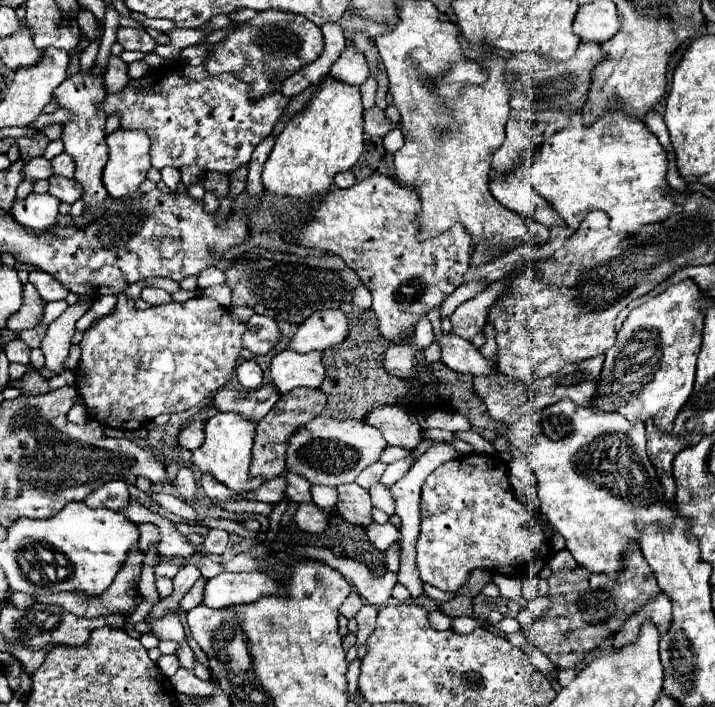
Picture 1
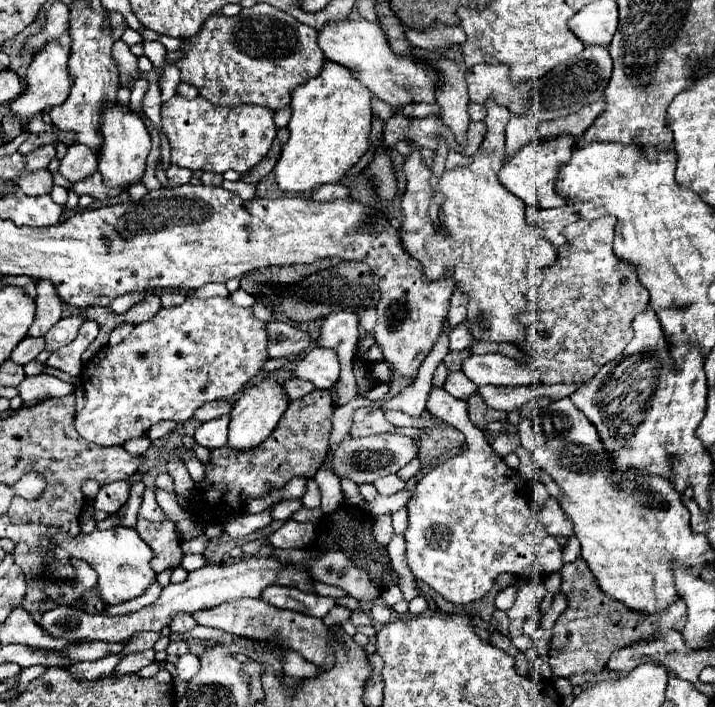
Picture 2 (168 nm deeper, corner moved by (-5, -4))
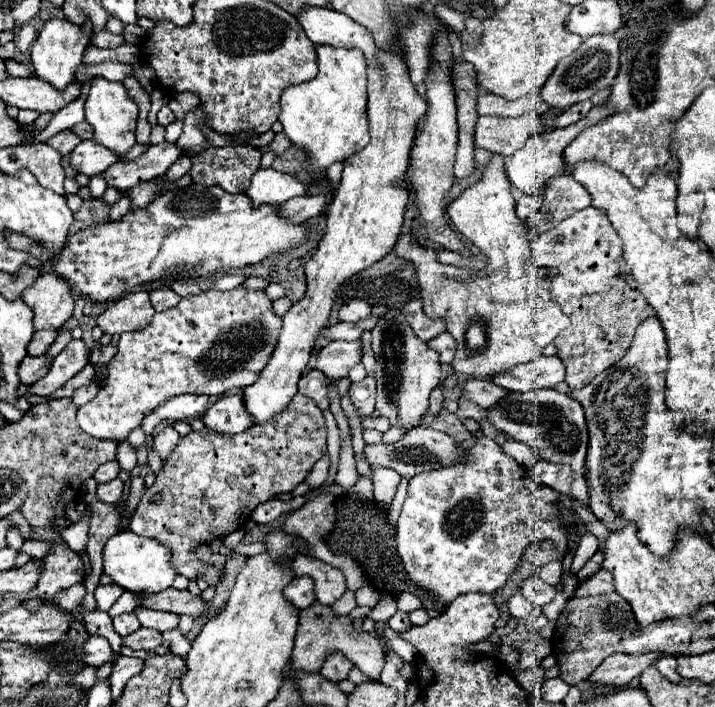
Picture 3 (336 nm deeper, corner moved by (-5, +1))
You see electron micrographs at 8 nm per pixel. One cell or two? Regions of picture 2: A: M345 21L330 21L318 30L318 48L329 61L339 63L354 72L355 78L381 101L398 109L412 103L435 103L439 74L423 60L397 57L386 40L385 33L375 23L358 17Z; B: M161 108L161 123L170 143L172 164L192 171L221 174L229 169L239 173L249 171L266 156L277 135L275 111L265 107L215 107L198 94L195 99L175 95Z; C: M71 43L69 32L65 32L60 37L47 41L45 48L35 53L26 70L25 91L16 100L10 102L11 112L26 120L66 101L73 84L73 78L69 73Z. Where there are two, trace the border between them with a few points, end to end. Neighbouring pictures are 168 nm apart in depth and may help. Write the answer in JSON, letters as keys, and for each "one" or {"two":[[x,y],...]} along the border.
{"A":"one","B":"one","C":"one"}

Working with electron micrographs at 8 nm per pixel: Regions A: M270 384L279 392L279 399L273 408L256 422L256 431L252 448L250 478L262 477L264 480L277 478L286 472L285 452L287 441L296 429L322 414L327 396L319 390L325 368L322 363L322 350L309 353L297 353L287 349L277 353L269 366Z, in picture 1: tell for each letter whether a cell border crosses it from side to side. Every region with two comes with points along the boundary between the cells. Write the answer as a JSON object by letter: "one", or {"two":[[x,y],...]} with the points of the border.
{"A":{"two":[[317,388],[297,387],[280,395]]}}

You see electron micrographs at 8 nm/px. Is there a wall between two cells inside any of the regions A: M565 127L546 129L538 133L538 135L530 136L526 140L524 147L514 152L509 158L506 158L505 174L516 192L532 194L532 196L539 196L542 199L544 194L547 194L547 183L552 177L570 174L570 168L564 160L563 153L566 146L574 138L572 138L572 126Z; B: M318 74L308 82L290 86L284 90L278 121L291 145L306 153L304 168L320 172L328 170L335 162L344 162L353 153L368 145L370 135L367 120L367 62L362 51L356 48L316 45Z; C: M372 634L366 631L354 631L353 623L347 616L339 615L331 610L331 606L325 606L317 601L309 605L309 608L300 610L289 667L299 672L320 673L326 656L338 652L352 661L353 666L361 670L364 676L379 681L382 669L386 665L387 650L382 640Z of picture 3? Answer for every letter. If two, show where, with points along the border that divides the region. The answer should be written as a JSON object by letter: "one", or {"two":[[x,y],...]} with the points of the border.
{"A":"one","B":"one","C":"one"}

